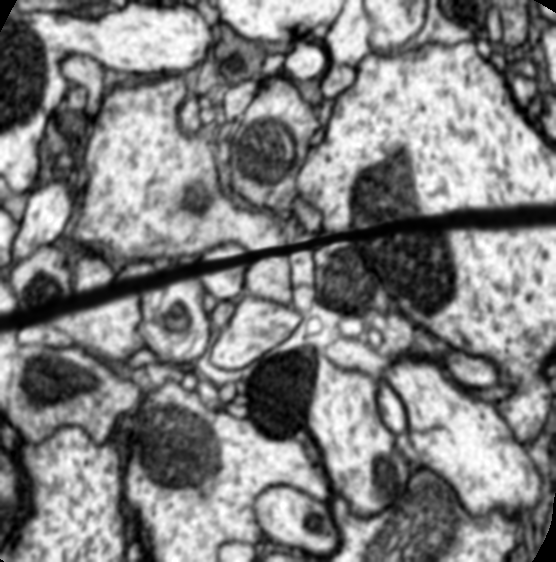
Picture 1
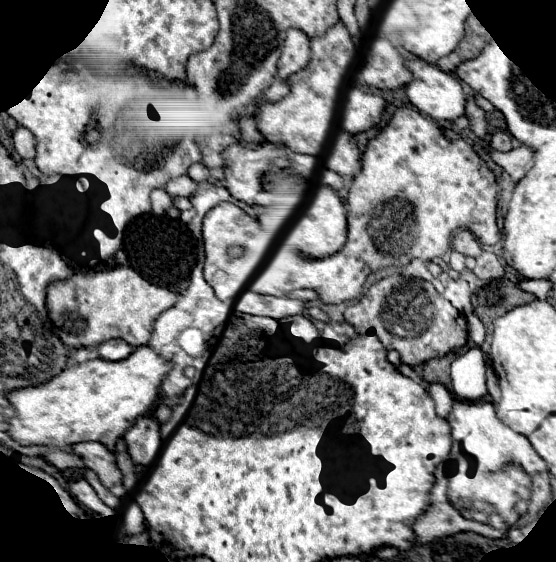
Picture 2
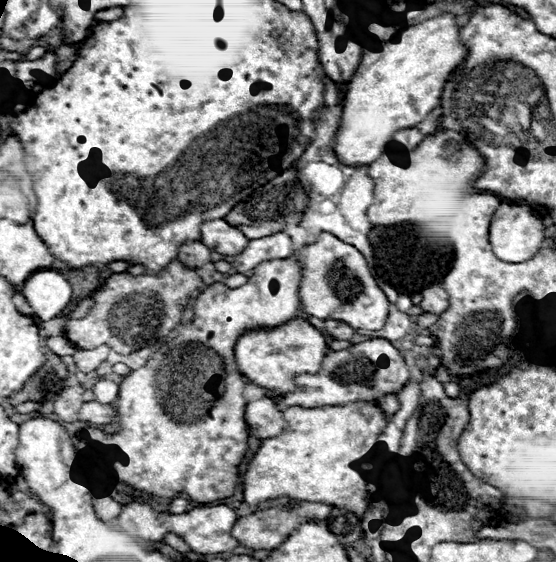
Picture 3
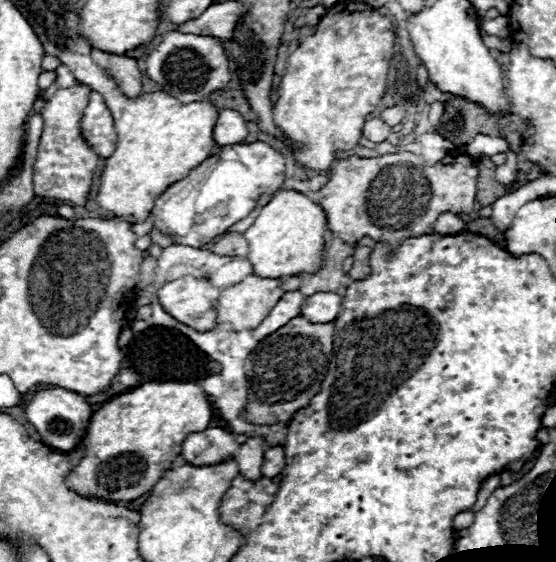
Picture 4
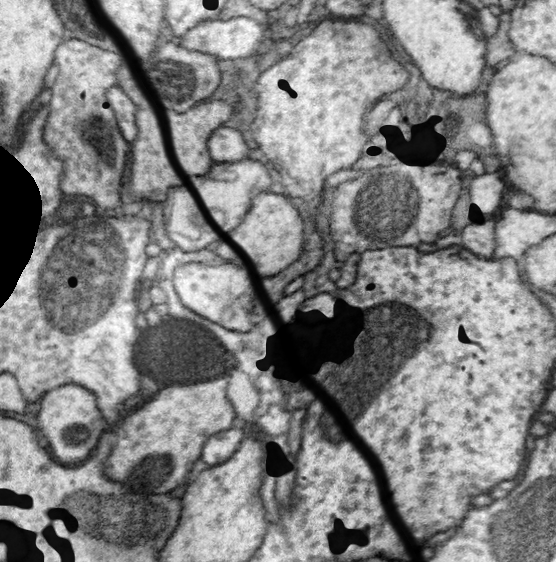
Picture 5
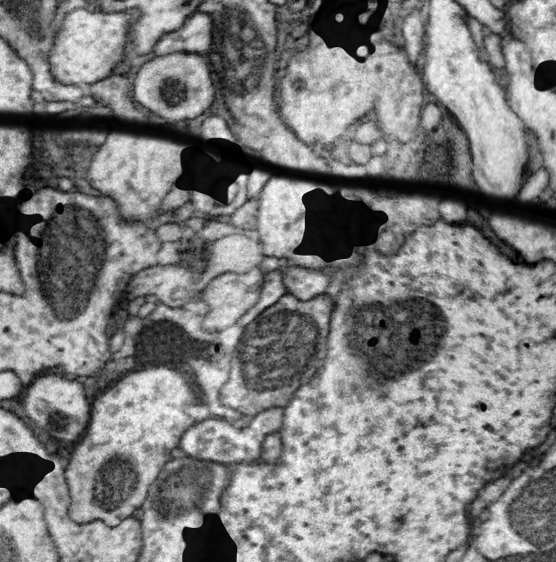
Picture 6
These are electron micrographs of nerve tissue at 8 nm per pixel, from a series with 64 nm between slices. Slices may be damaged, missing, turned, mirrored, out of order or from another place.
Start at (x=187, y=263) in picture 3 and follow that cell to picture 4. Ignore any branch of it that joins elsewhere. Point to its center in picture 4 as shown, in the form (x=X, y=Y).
(x=360, y=269)

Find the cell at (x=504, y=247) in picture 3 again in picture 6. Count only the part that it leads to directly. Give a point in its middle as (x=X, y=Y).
(x=63, y=409)

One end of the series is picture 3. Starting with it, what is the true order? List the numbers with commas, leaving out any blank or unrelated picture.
3, 2, 1, 5, 4, 6

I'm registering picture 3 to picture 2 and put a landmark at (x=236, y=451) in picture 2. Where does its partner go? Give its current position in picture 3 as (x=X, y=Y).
(x=223, y=107)

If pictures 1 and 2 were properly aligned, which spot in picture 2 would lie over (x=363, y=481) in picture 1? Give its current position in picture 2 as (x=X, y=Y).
(x=71, y=296)

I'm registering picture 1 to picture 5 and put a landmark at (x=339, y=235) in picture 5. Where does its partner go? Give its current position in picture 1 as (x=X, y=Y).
(x=264, y=205)

